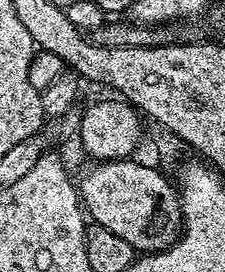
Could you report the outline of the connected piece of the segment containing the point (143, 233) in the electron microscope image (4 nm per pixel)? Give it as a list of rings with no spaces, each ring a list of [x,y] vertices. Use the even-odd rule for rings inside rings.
[[[138,158],[103,161],[94,168],[83,176],[82,184],[80,180],[85,215],[104,230],[124,238],[135,253],[163,252],[172,247],[182,229],[181,201],[179,189],[166,181],[167,173],[141,164]]]

